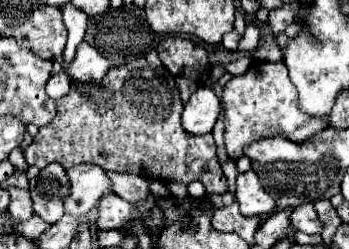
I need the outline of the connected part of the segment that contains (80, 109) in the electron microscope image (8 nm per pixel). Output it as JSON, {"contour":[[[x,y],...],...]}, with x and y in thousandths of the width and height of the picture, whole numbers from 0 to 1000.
{"contour":[[[430,205],[361,261],[327,269],[309,285],[309,301],[287,333],[252,333],[252,341],[304,341],[309,365],[321,365],[315,398],[292,398],[281,414],[275,398],[258,398],[258,382],[229,373],[218,341],[206,341],[201,373],[160,406],[160,470],[149,494],[115,510],[109,542],[97,550],[92,582],[74,590],[74,655],[103,663],[109,679],[126,679],[143,655],[172,655],[183,679],[201,679],[229,655],[264,655],[304,687],[338,687],[338,695],[384,695],[407,703],[430,727],[487,735],[516,727],[539,743],[544,727],[573,727],[590,751],[596,783],[636,783],[653,767],[648,711],[630,679],[625,631],[619,631],[619,582],[607,542],[544,542],[516,502],[516,454],[521,454],[521,406],[510,382],[510,349],[499,309],[464,269],[464,245],[453,237],[447,205]]]}

